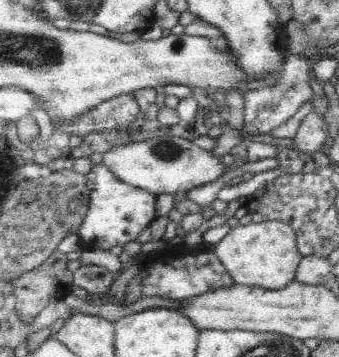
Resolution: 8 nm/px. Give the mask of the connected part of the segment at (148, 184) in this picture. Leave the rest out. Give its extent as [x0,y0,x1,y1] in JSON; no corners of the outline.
[102,135,225,195]

